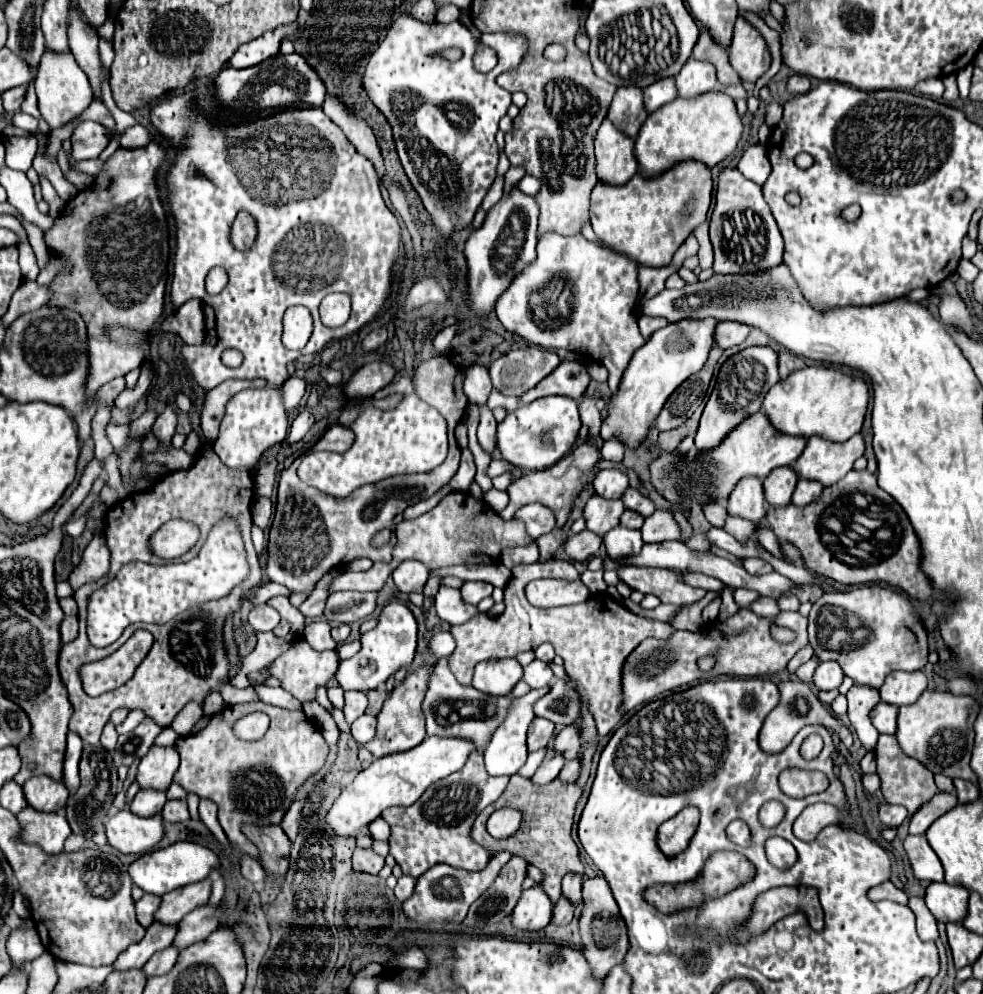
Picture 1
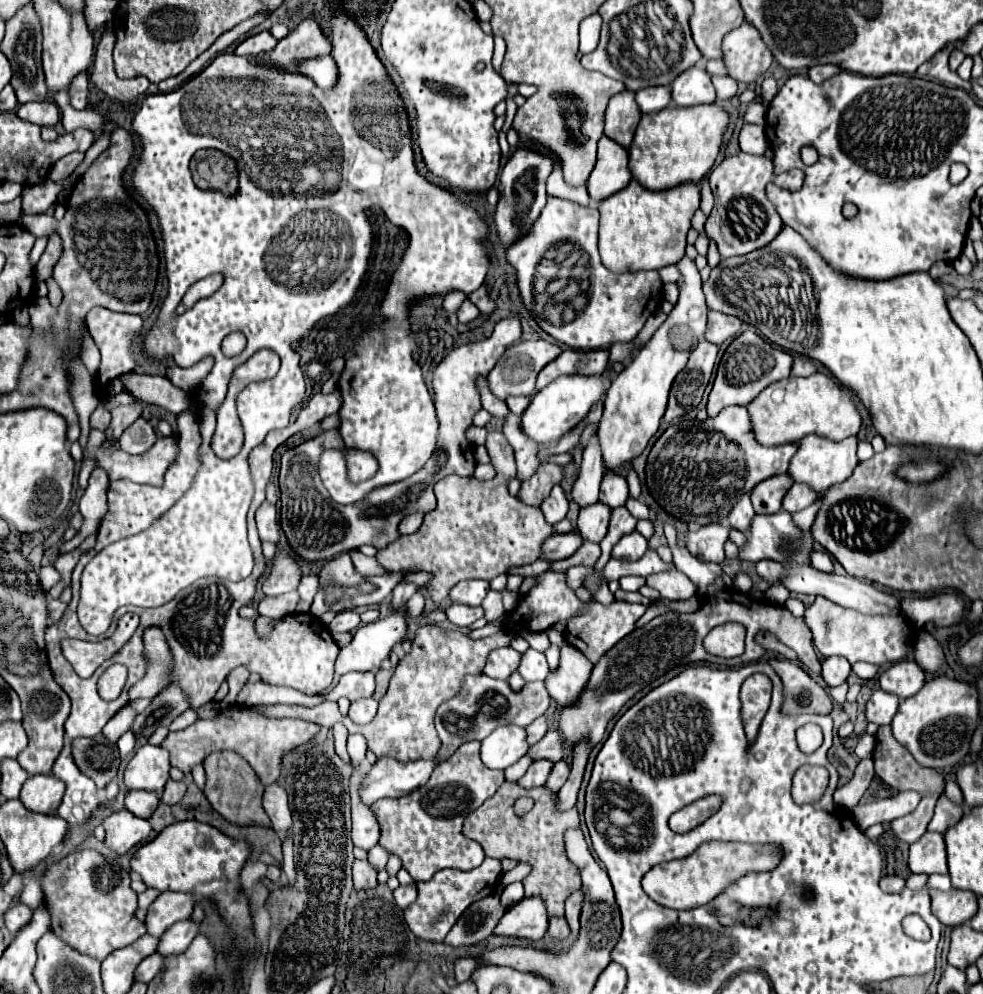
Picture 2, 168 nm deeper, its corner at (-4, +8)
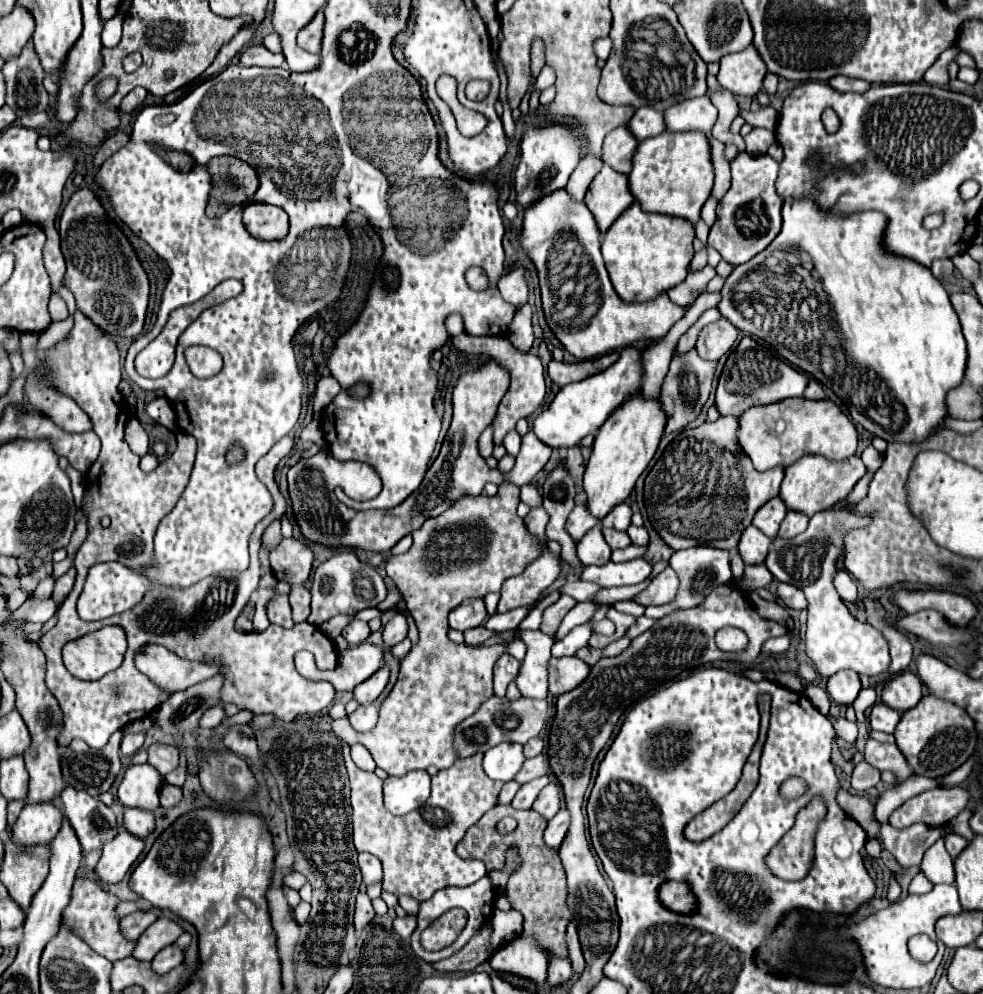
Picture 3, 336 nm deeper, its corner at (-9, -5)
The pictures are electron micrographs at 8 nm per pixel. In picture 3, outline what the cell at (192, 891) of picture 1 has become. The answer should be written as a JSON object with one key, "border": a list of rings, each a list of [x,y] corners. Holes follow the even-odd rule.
{"border":[[[159,917],[137,939],[137,947],[133,951],[133,957],[139,959],[139,961],[153,961],[157,951],[171,945],[171,943],[175,943],[181,933],[183,933],[183,927],[179,923],[175,923],[169,917]]]}

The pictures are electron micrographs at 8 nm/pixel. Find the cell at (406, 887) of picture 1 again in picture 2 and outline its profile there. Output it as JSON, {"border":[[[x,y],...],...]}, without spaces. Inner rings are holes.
{"border":[[[400,886],[394,890],[394,902],[404,910],[416,900],[416,886]]]}

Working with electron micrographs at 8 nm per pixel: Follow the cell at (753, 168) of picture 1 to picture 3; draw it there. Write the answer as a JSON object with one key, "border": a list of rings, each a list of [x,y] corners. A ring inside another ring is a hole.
{"border":[[[755,127],[749,135],[745,135],[745,145],[747,145],[747,153],[749,155],[765,155],[767,149],[773,145],[775,141],[775,133],[769,129],[761,129]]]}

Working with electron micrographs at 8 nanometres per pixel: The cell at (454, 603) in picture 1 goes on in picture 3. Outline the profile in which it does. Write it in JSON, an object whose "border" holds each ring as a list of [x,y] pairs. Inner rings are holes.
{"border":[[[483,625],[473,627],[473,629],[467,629],[463,635],[465,635],[465,643],[467,643],[467,645],[481,645],[481,643],[485,643],[489,637],[493,637],[493,633],[487,631]]]}

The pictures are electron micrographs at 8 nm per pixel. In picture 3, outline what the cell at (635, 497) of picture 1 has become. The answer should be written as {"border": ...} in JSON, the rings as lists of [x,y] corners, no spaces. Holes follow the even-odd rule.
{"border":[[[629,525],[627,535],[631,537],[633,545],[647,545],[647,543],[649,543],[649,533],[647,533],[647,529],[645,529],[645,527],[635,527],[635,525]]]}

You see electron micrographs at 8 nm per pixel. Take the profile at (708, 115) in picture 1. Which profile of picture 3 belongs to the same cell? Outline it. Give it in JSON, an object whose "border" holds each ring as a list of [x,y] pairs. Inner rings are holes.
{"border":[[[663,131],[661,135],[643,139],[637,145],[637,151],[633,155],[633,169],[629,173],[629,189],[631,189],[633,197],[639,201],[643,211],[685,217],[691,223],[697,223],[701,207],[703,207],[703,203],[707,201],[707,197],[711,193],[711,187],[713,187],[711,145],[709,145],[709,137],[703,131],[687,131],[687,133]]]}

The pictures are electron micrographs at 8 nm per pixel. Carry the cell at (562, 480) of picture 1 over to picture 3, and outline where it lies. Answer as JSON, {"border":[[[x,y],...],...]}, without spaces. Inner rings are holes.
{"border":[[[543,505],[533,507],[533,509],[529,511],[529,515],[525,517],[527,529],[529,529],[533,535],[539,535],[539,537],[545,535],[545,525],[547,525],[547,521],[549,521],[549,515],[547,515],[547,511],[545,511]]]}

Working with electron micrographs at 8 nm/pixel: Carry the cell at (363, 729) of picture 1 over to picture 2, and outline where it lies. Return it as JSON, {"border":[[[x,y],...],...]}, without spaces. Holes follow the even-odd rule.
{"border":[[[360,698],[358,702],[350,704],[348,716],[356,724],[368,724],[376,716],[376,710],[378,710],[378,702],[374,698]]]}

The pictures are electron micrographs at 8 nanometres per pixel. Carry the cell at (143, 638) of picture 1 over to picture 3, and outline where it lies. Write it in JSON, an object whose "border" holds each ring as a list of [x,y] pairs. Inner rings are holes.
{"border":[[[111,625],[111,627],[103,627],[91,635],[85,635],[83,639],[77,641],[69,641],[63,647],[63,663],[69,669],[71,675],[75,675],[77,679],[83,681],[95,681],[101,679],[105,673],[117,669],[123,661],[123,655],[127,651],[127,635],[123,627]]]}

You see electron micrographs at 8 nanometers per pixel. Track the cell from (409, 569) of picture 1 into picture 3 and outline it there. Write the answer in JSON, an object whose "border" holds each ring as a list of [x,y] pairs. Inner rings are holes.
{"border":[[[403,613],[393,615],[393,617],[387,621],[387,625],[383,627],[383,641],[385,641],[385,645],[387,645],[387,647],[393,647],[393,645],[397,645],[399,641],[403,641],[403,639],[407,637],[407,629],[409,629],[407,617],[405,617]]]}

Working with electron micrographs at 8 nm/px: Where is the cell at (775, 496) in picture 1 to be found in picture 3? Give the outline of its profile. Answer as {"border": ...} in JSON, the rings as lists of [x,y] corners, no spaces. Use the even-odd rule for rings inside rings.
{"border":[[[775,497],[775,499],[767,501],[767,503],[755,513],[753,525],[755,525],[757,529],[761,529],[767,537],[773,539],[773,537],[777,535],[777,531],[779,531],[779,525],[781,525],[785,513],[787,513],[787,507],[785,507],[783,499],[781,499],[781,497]]]}

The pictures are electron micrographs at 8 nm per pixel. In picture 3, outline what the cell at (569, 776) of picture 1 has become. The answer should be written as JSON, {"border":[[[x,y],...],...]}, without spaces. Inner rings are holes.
{"border":[[[553,781],[539,793],[539,797],[533,803],[533,809],[541,813],[545,819],[551,819],[561,809],[561,801],[563,801],[563,787],[557,781]]]}

